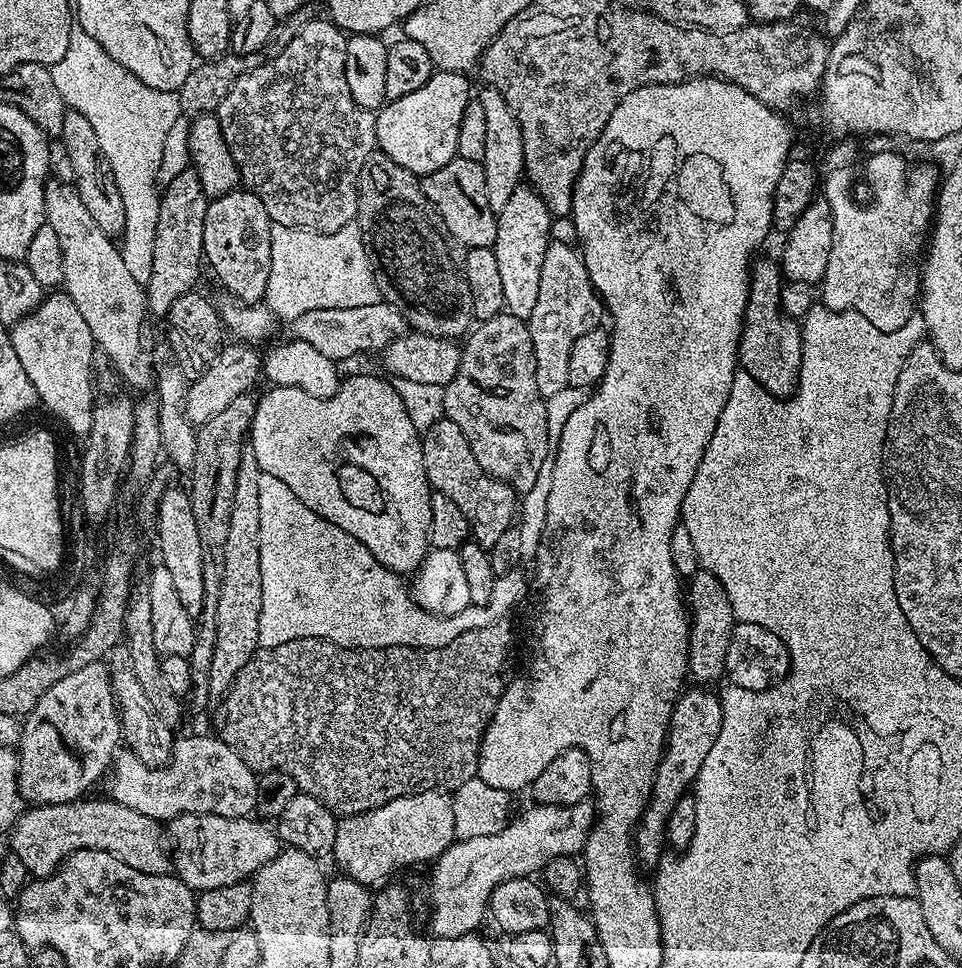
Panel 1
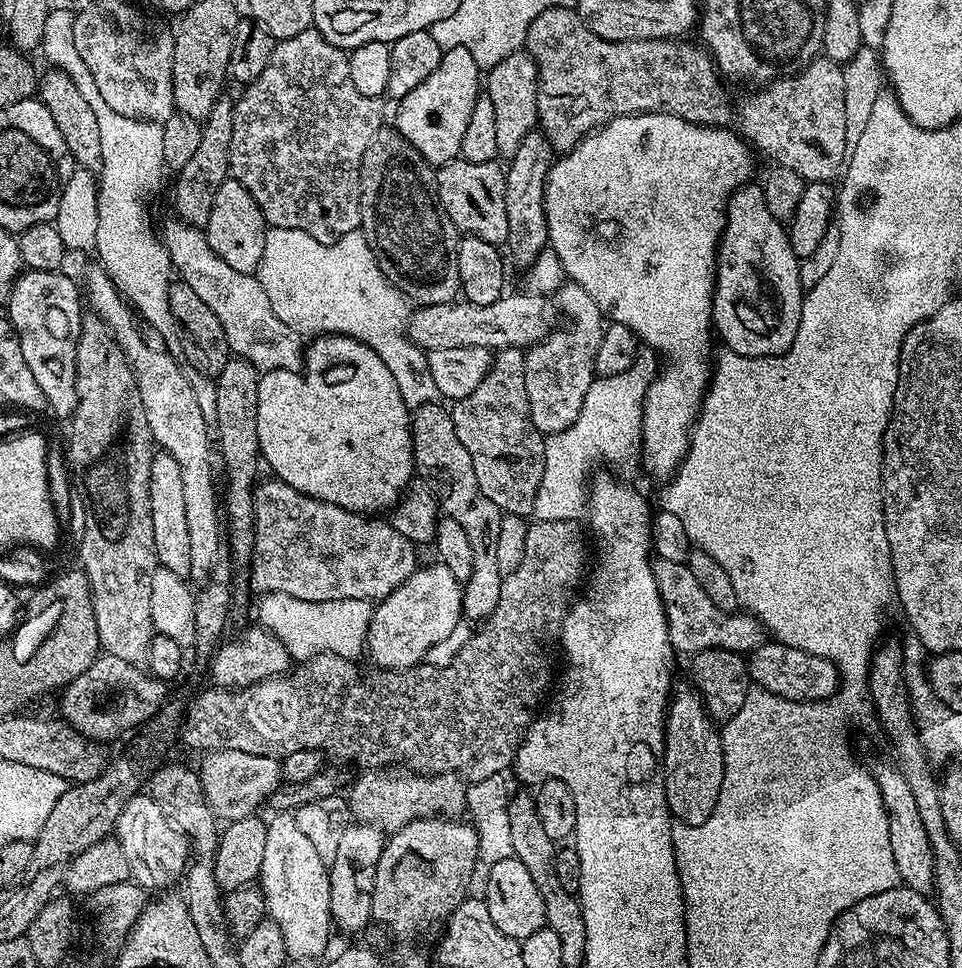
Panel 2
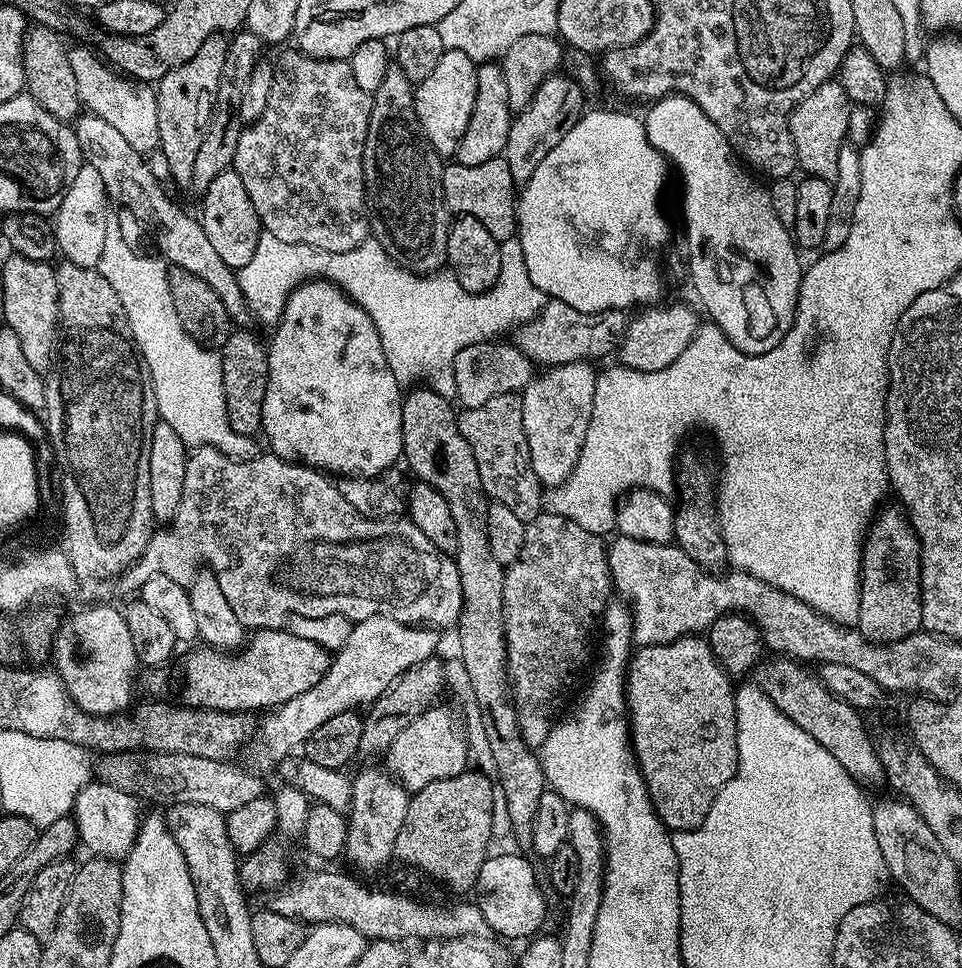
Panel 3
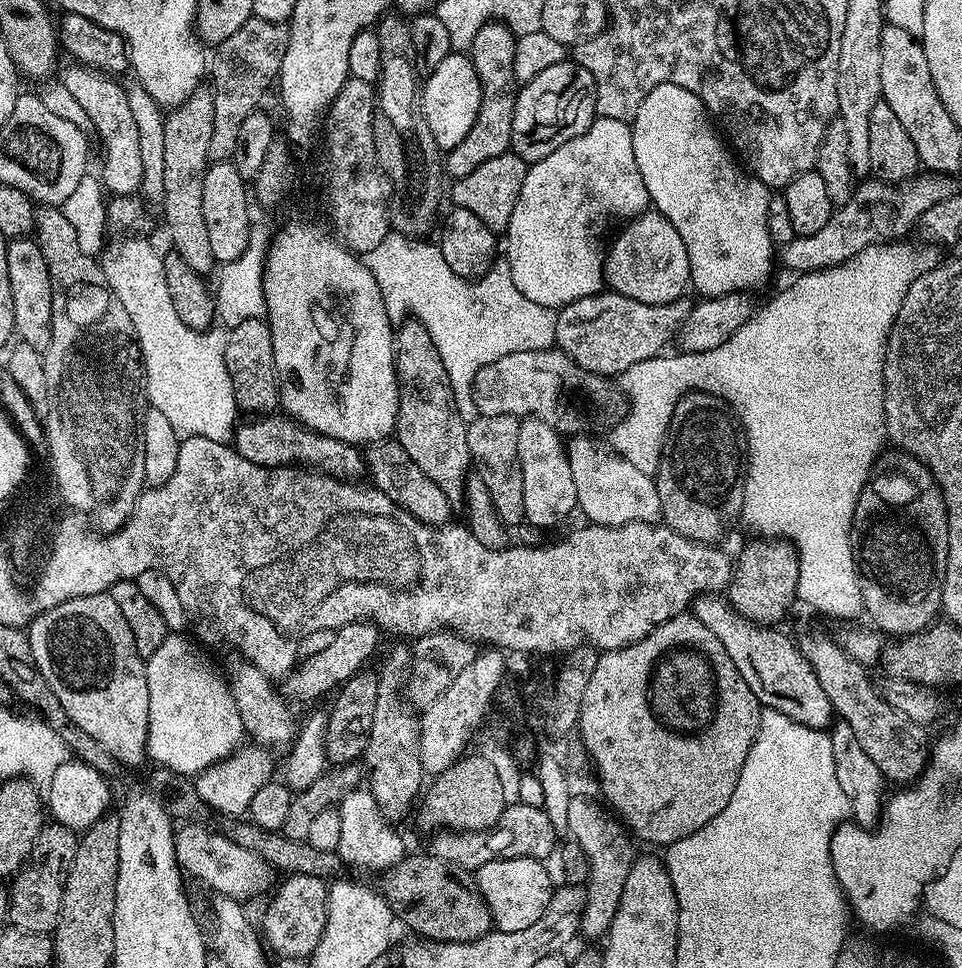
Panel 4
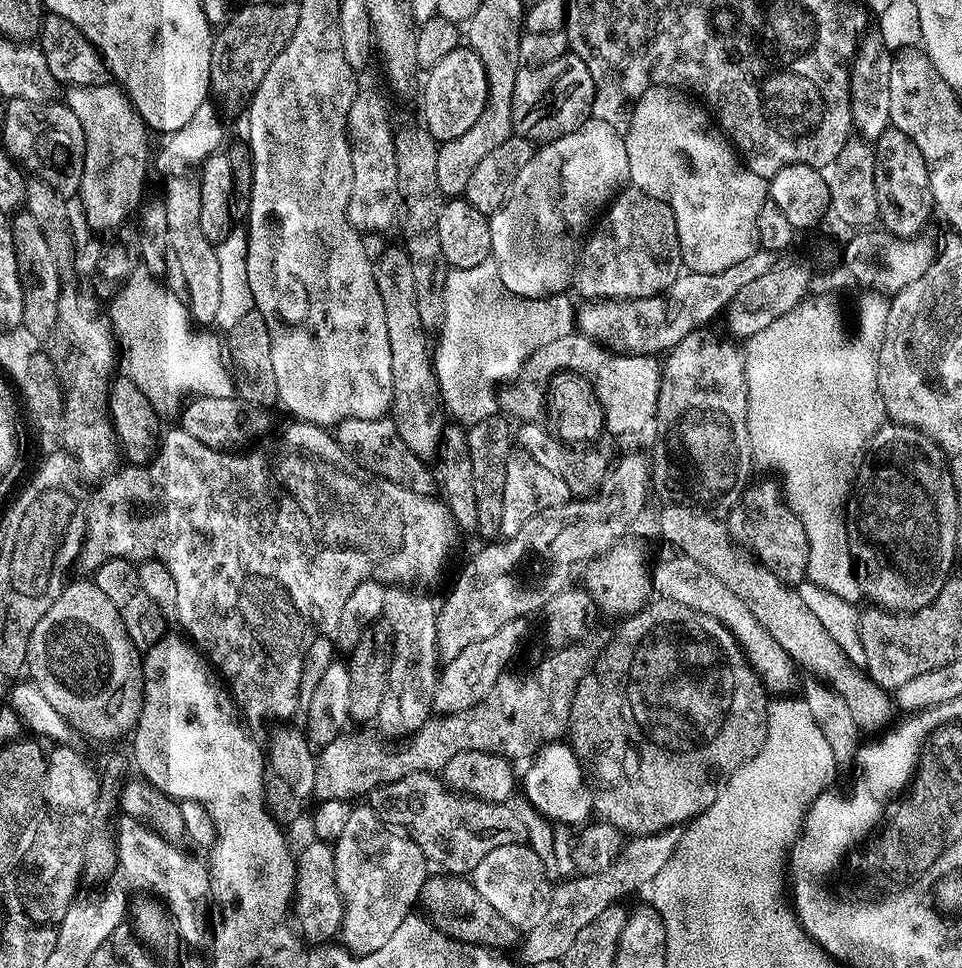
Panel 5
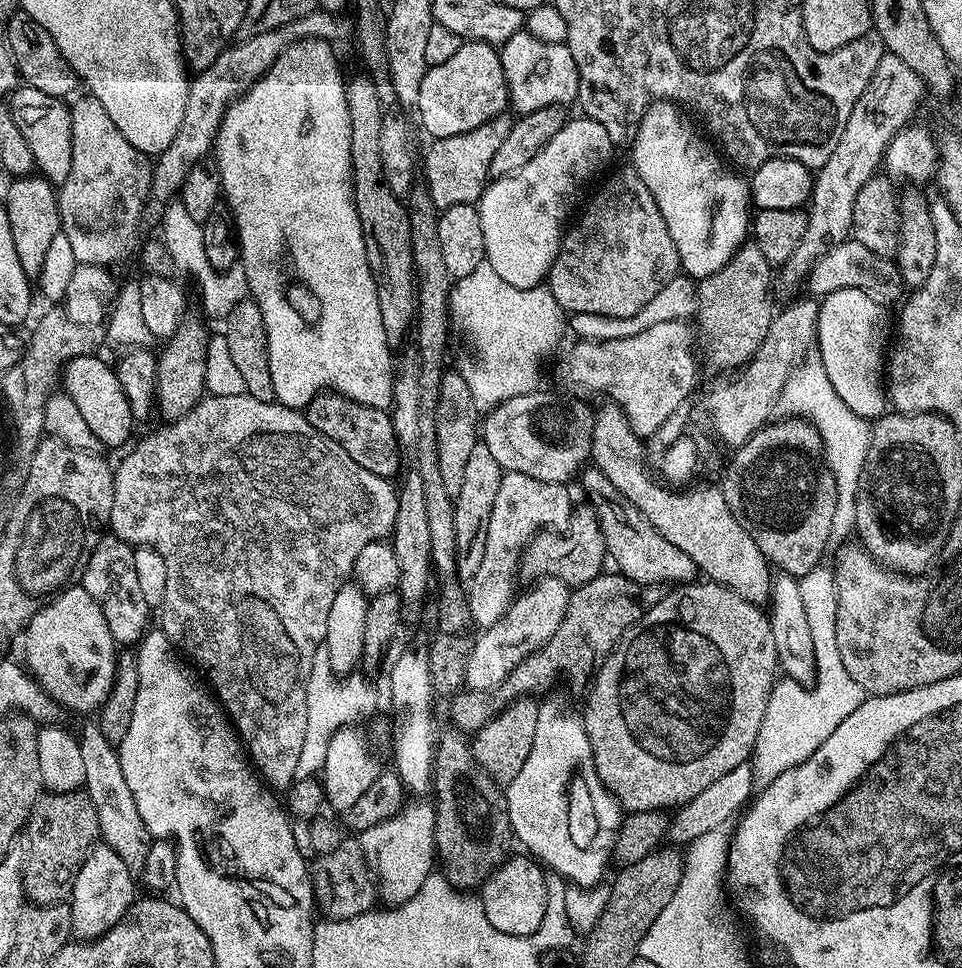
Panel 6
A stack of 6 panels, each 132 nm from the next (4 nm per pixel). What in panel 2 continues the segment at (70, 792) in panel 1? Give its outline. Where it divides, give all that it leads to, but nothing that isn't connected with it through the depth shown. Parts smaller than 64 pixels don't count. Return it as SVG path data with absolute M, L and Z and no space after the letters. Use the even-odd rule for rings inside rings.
M101 654L59 693L59 715L64 723L89 740L109 742L122 735L127 728L139 729L147 724L161 704L169 699L168 688L165 681L149 674L141 665L126 662L126 658Z

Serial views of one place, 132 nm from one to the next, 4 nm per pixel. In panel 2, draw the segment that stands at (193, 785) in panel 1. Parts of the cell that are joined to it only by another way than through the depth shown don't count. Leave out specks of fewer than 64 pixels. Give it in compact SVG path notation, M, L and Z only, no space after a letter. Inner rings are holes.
M222 750L209 752L198 764L200 781L204 797L212 812L224 822L246 818L257 811L259 804L263 805L268 797L281 787L281 761L274 756L262 754L242 754L242 750Z

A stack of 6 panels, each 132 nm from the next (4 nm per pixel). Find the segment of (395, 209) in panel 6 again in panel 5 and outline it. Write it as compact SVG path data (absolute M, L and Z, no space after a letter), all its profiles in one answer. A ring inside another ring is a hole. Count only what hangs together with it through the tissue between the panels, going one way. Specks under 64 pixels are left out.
M403 247L388 248L381 254L375 265L378 294L382 294L382 310L386 310L386 330L390 334L390 370L392 371L392 411L390 419L398 426L402 442L426 462L441 451L446 429L446 407L440 390L440 381L436 379L433 349L428 349L429 333L422 326L422 317L418 314L418 278Z

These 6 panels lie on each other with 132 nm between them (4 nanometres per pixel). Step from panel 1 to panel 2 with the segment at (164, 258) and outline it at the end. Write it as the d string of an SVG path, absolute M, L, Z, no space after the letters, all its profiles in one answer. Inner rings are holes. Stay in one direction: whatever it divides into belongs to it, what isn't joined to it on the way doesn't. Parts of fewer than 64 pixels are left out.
M221 94L213 104L213 108L202 121L200 133L202 139L198 141L198 150L194 150L190 162L182 166L175 173L176 185L172 188L172 204L176 207L175 215L183 220L185 224L203 229L210 218L210 206L214 206L214 194L218 194L218 186L222 186L224 180L229 179L228 155L230 154L230 137L234 134L234 114L232 113L233 97Z

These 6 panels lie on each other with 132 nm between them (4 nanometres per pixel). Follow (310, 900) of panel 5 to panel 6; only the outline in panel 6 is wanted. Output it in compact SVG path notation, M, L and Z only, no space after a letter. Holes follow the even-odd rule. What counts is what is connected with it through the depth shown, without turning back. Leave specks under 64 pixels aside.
M341 839L334 850L315 857L310 868L312 877L312 895L315 903L330 920L354 918L363 912L371 912L378 904L378 881L372 869L364 860L359 839ZM316 864L316 865L315 865Z

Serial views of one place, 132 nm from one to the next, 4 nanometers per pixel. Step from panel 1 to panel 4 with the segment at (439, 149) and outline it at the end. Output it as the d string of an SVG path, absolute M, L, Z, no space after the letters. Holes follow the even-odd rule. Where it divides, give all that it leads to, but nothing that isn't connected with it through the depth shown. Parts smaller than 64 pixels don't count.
M453 50L436 69L429 74L422 84L420 93L420 109L424 111L426 126L430 126L430 134L436 147L447 150L458 146L470 126L474 126L474 118L478 118L478 106L482 102L482 86L478 82L478 74L472 65L471 55L460 50Z

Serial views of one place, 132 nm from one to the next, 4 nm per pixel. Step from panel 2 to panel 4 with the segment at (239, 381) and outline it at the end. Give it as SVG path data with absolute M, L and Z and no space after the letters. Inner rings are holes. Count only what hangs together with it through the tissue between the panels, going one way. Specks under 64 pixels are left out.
M246 318L238 326L227 329L226 370L234 386L236 407L241 413L259 418L275 413L281 407L280 381L274 366L274 338L264 318Z

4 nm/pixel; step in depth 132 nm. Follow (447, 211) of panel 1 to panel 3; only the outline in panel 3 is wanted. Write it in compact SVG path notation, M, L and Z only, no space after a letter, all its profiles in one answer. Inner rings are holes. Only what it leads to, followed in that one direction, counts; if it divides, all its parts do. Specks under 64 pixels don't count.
M496 156L490 162L482 162L482 166L462 166L455 162L445 167L440 175L440 185L444 191L444 200L453 213L470 218L478 218L490 234L498 241L513 239L517 235L516 202L518 185L510 174L510 166L503 156Z

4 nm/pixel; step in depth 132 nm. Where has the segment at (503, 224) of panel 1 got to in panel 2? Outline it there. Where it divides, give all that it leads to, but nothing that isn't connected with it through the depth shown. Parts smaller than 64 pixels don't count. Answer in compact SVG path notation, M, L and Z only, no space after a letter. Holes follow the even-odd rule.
M533 130L526 134L526 142L518 146L518 154L507 161L506 175L506 226L508 242L506 252L520 264L531 266L538 254L549 247L546 210L544 209L544 187L548 181L548 170L554 163L554 153L544 133ZM512 255L512 256L511 256Z

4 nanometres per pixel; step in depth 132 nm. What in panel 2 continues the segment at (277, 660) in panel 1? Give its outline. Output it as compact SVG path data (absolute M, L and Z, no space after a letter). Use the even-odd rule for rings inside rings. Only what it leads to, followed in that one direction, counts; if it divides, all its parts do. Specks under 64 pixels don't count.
M536 518L529 523L528 529L526 530L526 550L522 553L522 563L518 566L518 570L514 570L514 574L510 574L509 576L504 577L504 581L502 582L502 590L498 594L498 606L494 606L494 610L489 614L488 619L483 621L479 625L480 628L477 630L475 629L474 634L469 635L468 641L464 643L462 646L462 650L458 650L458 654L454 658L454 662L450 662L444 668L439 668L438 666L434 666L433 664L429 664L427 662L421 662L419 664L414 665L412 668L398 668L395 670L372 670L372 673L369 676L360 676L360 672L356 669L357 661L355 659L347 660L346 658L342 658L338 654L330 654L329 652L320 652L316 656L311 656L308 660L303 662L297 663L295 667L291 669L287 674L282 676L272 676L268 680L263 680L262 682L258 682L257 684L252 684L249 688L218 688L215 686L208 686L208 689L205 692L200 692L197 694L196 697L192 700L192 705L189 703L186 708L186 715L184 718L184 723L182 725L182 740L185 740L186 743L189 744L192 748L197 748L200 751L200 754L207 754L209 752L221 752L222 750L242 750L242 754L262 754L263 756L274 756L277 758L283 758L289 756L290 754L294 754L295 752L316 752L319 750L325 757L333 756L336 760L353 760L356 764L364 764L360 766L367 766L369 769L376 770L379 769L381 766L396 766L392 764L405 764L407 771L412 774L419 774L421 776L435 776L438 772L454 772L457 776L460 777L461 780L467 782L469 785L476 784L478 782L482 782L483 779L490 778L492 775L501 775L507 773L513 767L515 758L516 758L516 751L520 748L520 742L524 739L524 733L528 731L529 724L532 723L534 719L534 711L532 712L532 708L539 709L541 707L540 699L544 696L544 691L548 688L548 683L552 680L552 655L555 652L558 652L558 645L561 643L562 640L562 629L564 626L564 619L566 618L566 614L568 613L569 608L572 607L574 601L577 599L578 591L576 592L576 587L581 587L582 581L585 579L586 576L586 568L584 572L584 536L580 533L580 528L575 519L572 518Z

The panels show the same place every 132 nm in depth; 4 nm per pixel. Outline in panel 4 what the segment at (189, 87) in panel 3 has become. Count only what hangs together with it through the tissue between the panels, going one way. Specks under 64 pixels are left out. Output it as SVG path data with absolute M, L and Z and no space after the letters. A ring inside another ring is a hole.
M196 89L179 107L171 109L165 115L164 122L164 197L160 202L164 207L164 220L168 228L170 244L192 270L206 276L216 266L213 250L210 247L210 238L206 231L206 220L202 215L202 189L205 182L205 170L210 162L208 152L211 131L214 128L214 102L211 89Z

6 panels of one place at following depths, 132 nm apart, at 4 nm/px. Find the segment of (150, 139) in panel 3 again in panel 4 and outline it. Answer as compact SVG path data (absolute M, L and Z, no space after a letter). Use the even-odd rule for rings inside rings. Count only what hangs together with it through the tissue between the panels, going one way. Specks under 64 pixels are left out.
M69 63L69 68L62 76L62 83L74 94L74 99L86 110L91 127L96 128L100 140L104 143L103 187L113 197L131 197L131 192L139 193L143 182L141 147L138 146L137 125L130 114L130 105L123 87L115 84L115 79L101 74L85 65Z

